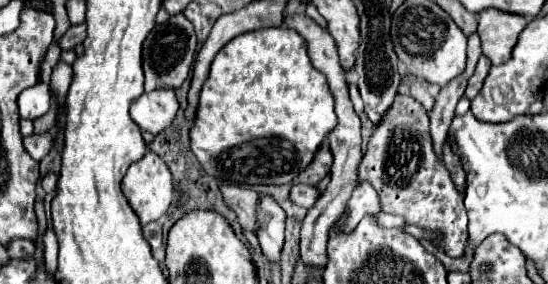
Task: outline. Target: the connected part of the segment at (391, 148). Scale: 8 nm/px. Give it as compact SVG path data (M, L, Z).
M397 95L393 105L387 109L383 119L373 127L373 133L367 143L367 151L357 167L357 181L371 183L381 199L381 211L399 215L405 219L407 225L417 225L425 229L427 233L439 235L433 243L437 249L445 251L449 257L463 257L465 249L469 245L469 233L467 233L467 211L463 207L465 191L459 191L451 179L451 173L447 171L443 159L433 151L431 135L429 135L429 115L423 109L423 105L413 99L411 95Z

